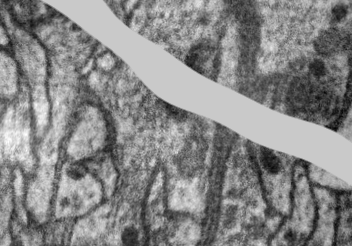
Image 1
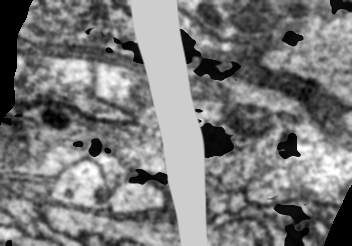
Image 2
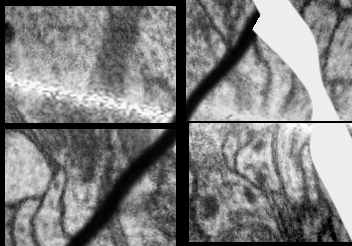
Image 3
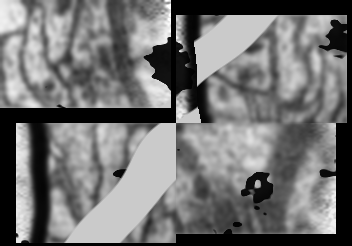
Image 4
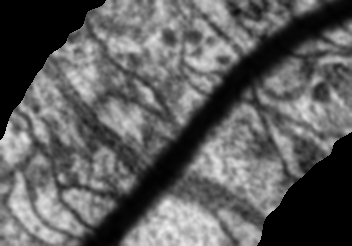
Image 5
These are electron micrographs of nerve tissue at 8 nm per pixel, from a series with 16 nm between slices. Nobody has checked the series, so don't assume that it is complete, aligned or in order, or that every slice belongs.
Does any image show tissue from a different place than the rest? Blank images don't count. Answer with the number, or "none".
none

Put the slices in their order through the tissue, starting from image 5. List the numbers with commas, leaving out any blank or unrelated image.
5, 3, 4, 1, 2

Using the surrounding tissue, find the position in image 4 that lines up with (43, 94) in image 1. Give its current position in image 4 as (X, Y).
(105, 180)

